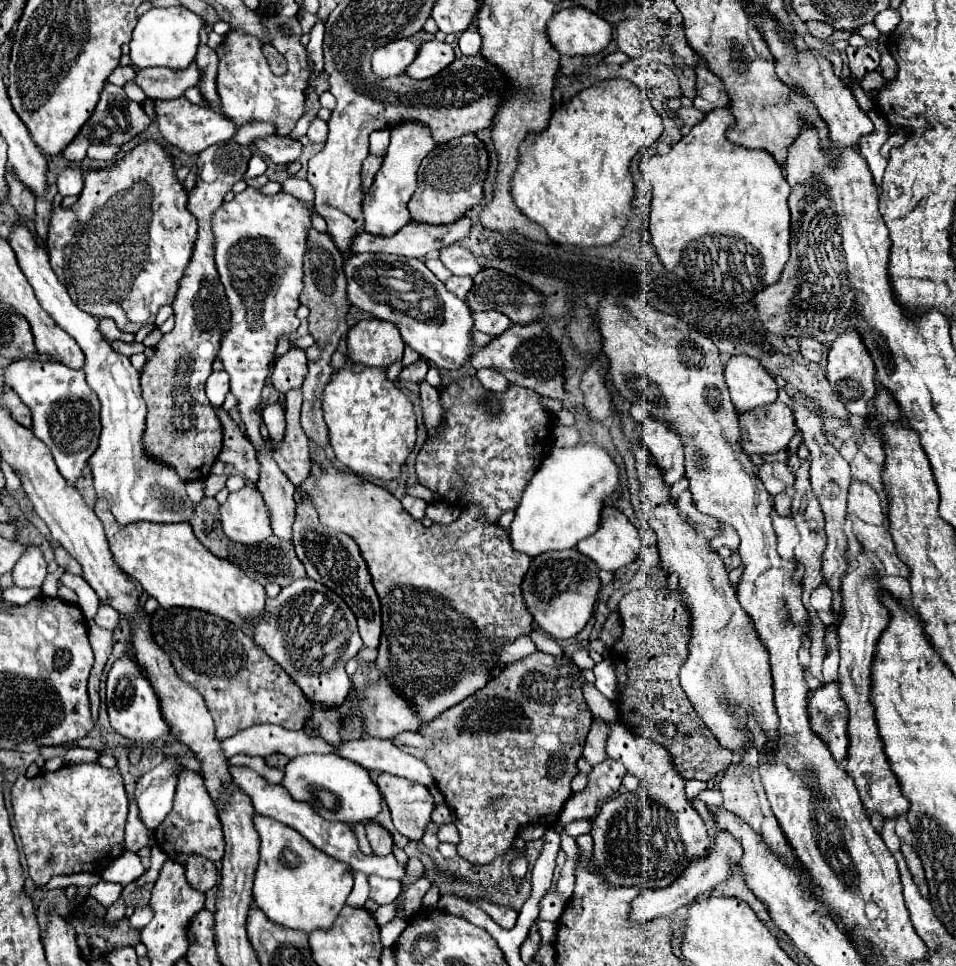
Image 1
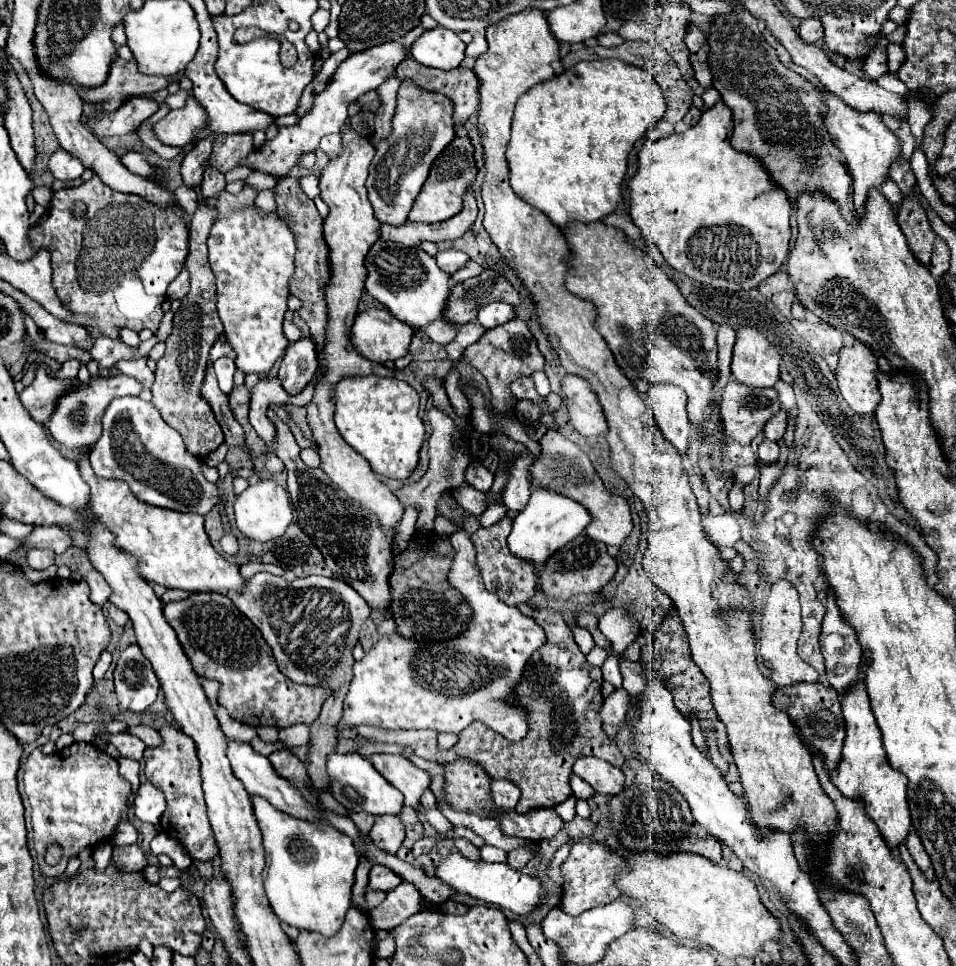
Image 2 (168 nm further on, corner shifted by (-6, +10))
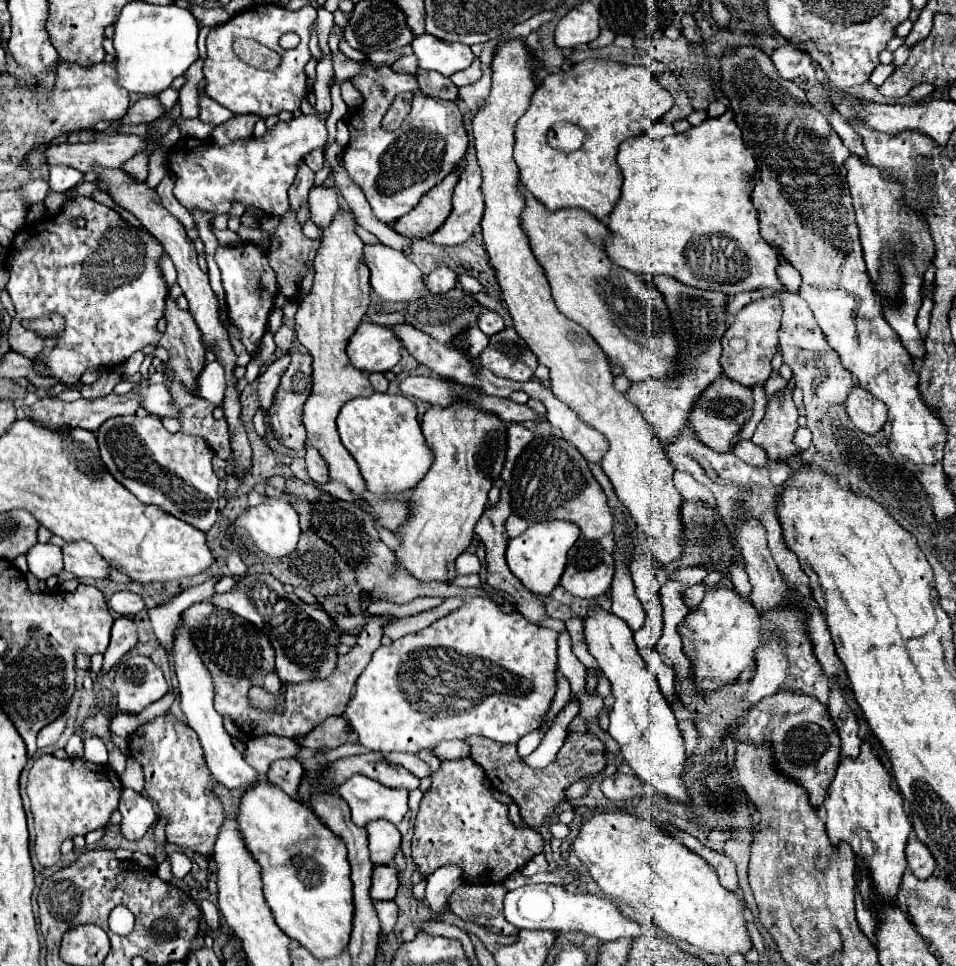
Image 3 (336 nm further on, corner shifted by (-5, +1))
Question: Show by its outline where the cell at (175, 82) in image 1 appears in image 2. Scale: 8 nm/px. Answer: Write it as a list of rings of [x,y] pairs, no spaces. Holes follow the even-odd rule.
[[[118,57],[116,61],[112,61],[108,79],[102,85],[76,87],[76,91],[82,97],[82,101],[102,105],[104,111],[112,113],[120,105],[124,105],[124,101],[128,101],[130,97],[142,97],[142,95],[150,95],[158,89],[164,89],[168,85],[168,81],[170,81],[170,77],[142,75],[138,71],[134,59],[124,61]]]

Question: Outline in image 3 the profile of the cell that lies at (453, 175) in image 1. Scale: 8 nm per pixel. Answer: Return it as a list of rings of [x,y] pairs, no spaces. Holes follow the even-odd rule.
[[[453,170],[443,178],[443,182],[433,186],[409,214],[399,218],[393,224],[393,228],[403,236],[429,238],[449,218],[451,196],[457,182],[459,182],[459,174],[457,170]]]

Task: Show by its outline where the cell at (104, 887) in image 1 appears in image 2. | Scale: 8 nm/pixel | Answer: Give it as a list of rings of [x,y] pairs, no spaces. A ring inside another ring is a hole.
[[[108,841],[100,843],[94,851],[94,863],[96,863],[96,869],[106,869],[108,861],[112,859],[112,845]]]

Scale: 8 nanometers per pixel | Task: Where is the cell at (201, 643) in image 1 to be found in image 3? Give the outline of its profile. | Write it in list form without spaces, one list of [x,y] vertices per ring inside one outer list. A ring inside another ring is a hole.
[[[199,602],[193,604],[183,612],[183,622],[189,628],[193,642],[197,644],[197,652],[203,660],[203,664],[209,668],[213,676],[215,686],[215,710],[221,716],[231,716],[237,728],[249,736],[263,736],[263,734],[275,734],[275,736],[289,736],[289,738],[301,738],[309,734],[311,728],[319,726],[329,716],[343,716],[353,686],[361,674],[361,670],[369,664],[373,652],[381,646],[383,630],[389,624],[385,616],[371,616],[369,622],[363,626],[361,634],[357,636],[357,644],[353,650],[339,658],[339,670],[327,678],[327,680],[315,680],[309,684],[295,684],[285,688],[285,700],[283,700],[283,712],[265,712],[249,702],[249,690],[253,686],[265,688],[269,694],[279,694],[281,680],[275,672],[275,654],[271,644],[267,642],[267,636],[257,630],[251,622],[245,618],[217,608],[211,602]]]

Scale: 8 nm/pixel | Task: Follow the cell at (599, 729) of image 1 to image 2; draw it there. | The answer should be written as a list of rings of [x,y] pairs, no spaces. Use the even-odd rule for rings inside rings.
[[[614,689],[614,693],[604,701],[600,709],[602,721],[608,725],[624,725],[630,703],[632,703],[632,697],[624,689]]]

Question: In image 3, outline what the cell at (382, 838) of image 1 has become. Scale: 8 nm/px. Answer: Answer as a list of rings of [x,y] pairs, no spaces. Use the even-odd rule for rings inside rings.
[[[373,820],[367,824],[369,852],[375,866],[393,864],[395,854],[401,848],[401,832],[387,820]]]

